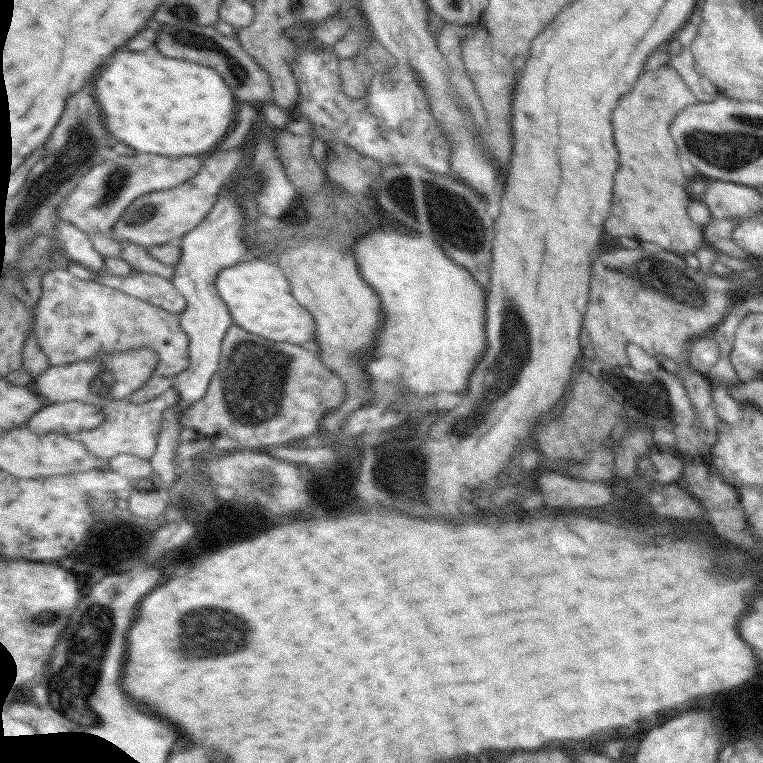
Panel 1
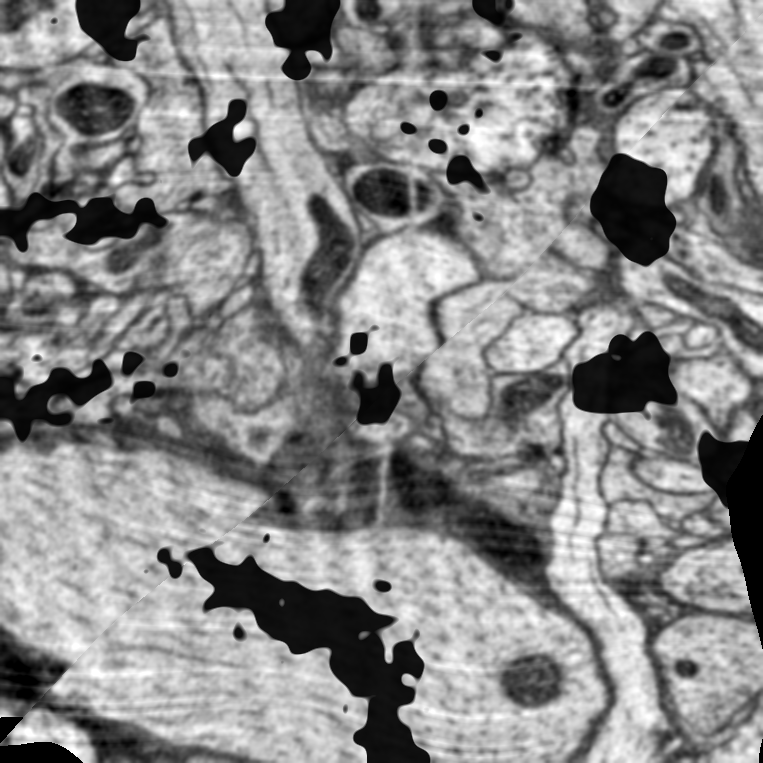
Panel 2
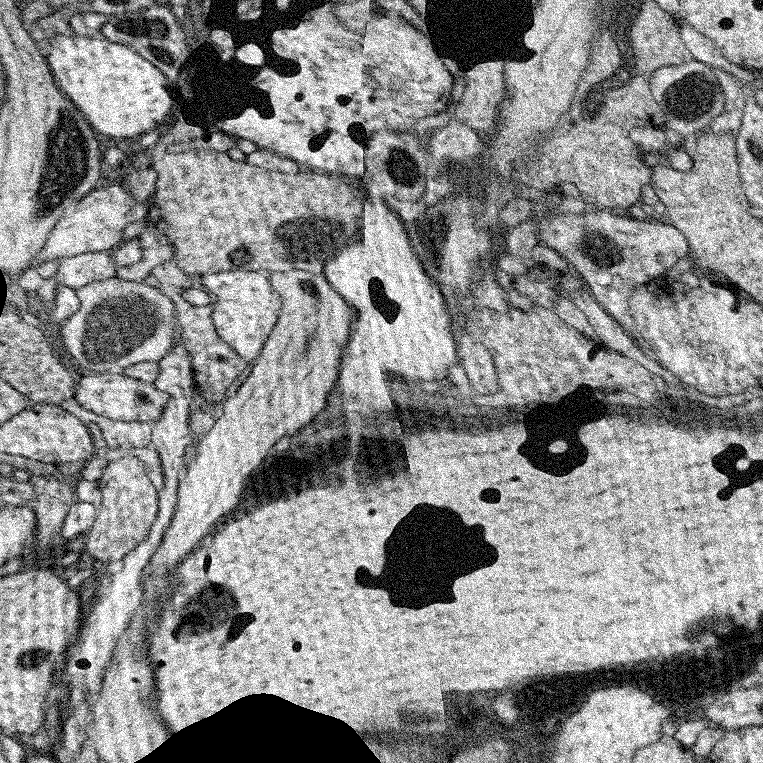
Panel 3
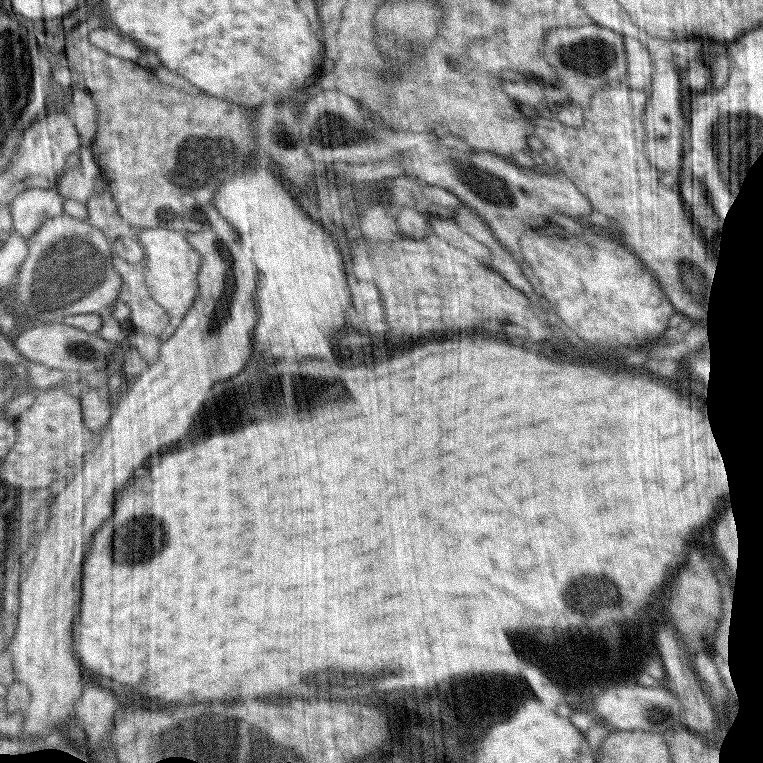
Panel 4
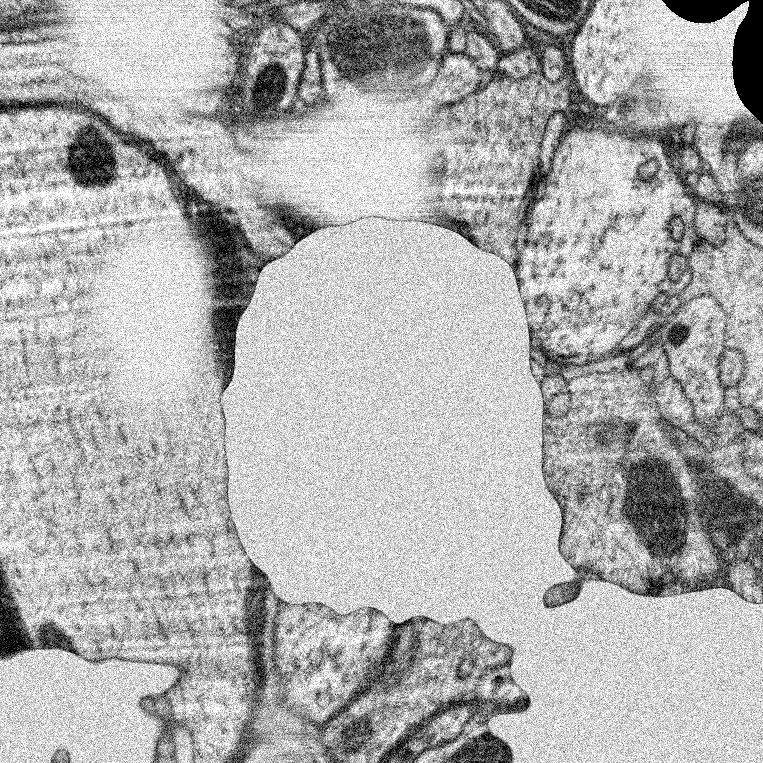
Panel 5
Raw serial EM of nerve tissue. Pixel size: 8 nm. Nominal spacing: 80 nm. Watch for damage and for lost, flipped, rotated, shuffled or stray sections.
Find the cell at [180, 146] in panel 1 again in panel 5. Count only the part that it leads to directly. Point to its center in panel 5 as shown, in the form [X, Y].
[613, 47]

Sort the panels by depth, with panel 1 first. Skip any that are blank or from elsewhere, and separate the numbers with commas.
1, 2, 3, 4, 5

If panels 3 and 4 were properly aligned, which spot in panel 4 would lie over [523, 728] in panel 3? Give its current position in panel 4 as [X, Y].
[459, 731]

